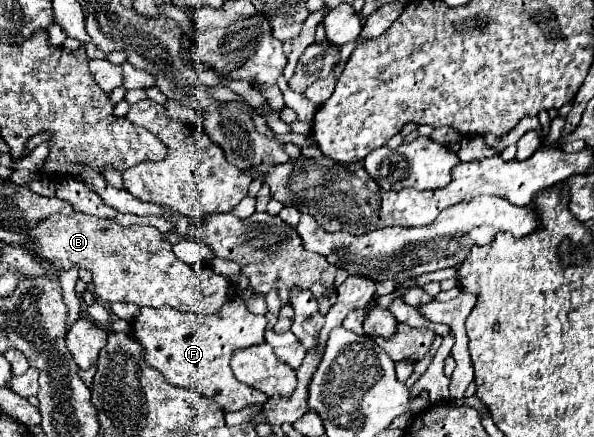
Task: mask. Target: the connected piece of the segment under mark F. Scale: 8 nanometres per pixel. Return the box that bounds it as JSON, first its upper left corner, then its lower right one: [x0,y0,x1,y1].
[130,297,268,411]

